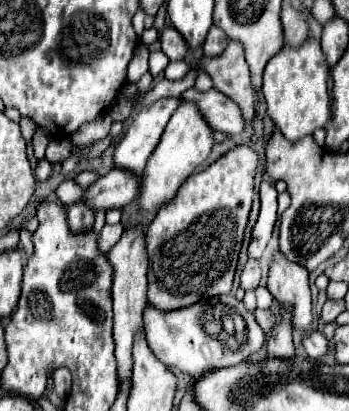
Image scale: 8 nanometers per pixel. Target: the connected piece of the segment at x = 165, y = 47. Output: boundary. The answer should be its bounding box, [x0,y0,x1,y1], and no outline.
[160,28,188,60]

